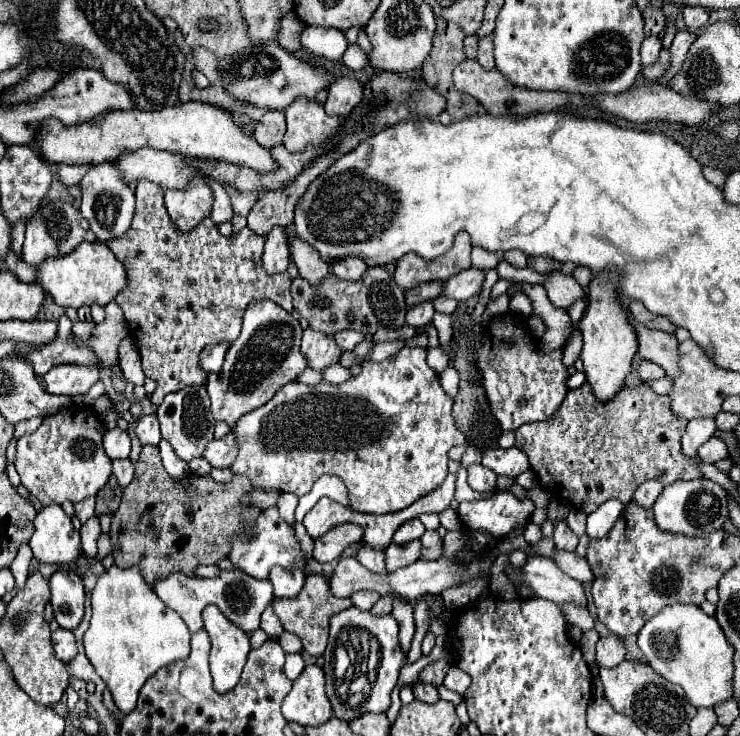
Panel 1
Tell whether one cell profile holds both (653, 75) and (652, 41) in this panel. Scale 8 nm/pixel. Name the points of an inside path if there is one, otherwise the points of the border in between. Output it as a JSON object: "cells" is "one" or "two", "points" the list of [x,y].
{"cells":"two","points":[[642,67],[647,67],[651,64],[654,64],[659,59],[659,54],[661,53],[662,48]]}

